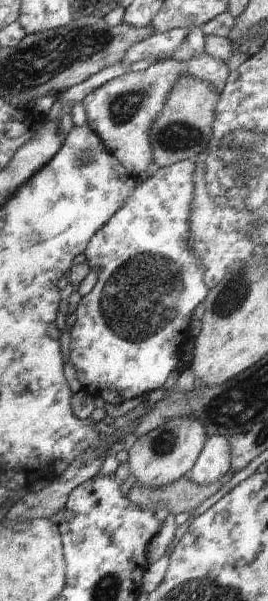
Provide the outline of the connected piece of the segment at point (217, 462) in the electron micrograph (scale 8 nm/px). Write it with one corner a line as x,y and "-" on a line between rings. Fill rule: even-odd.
209,436
205,440
203,452
197,456
193,468
185,474
199,486
219,482
231,468
231,450
227,436

